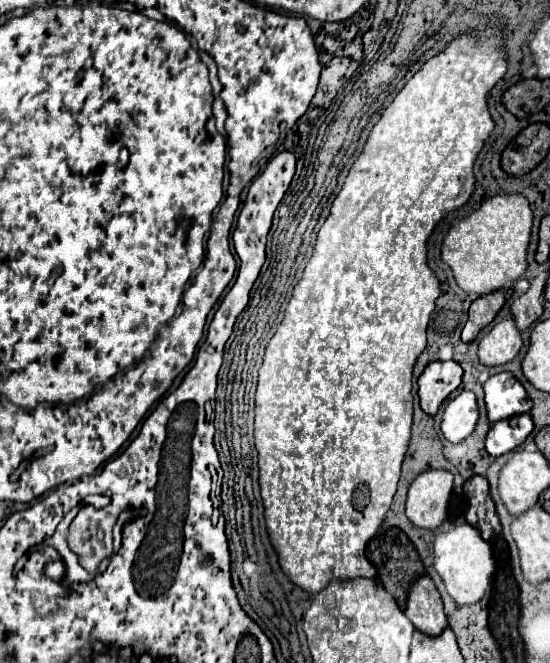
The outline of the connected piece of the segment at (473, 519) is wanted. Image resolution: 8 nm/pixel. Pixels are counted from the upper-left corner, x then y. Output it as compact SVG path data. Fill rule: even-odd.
M473 475L469 481L465 481L463 491L469 497L469 509L467 509L465 521L475 529L479 529L485 541L491 541L493 537L501 535L501 523L495 513L495 505L489 497L487 479Z

